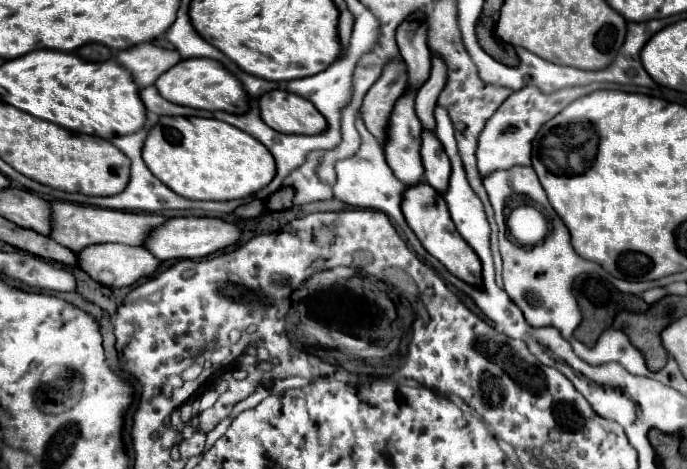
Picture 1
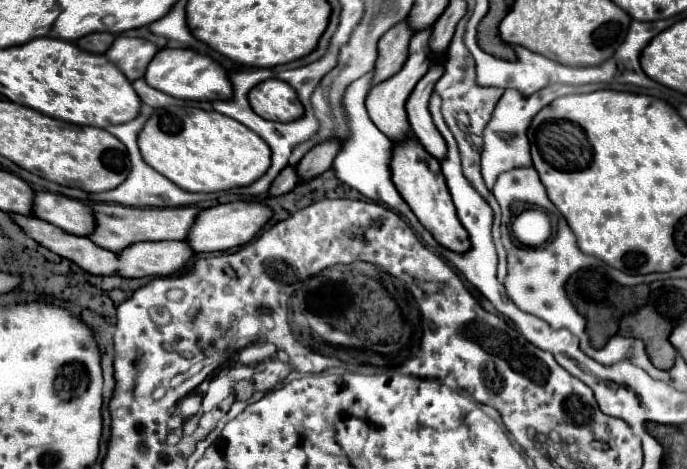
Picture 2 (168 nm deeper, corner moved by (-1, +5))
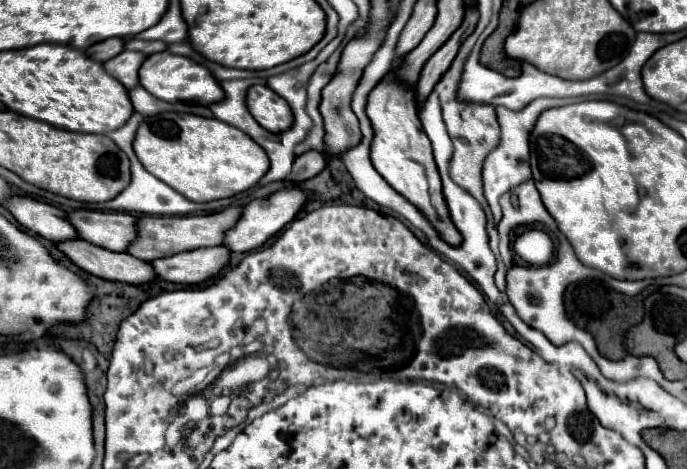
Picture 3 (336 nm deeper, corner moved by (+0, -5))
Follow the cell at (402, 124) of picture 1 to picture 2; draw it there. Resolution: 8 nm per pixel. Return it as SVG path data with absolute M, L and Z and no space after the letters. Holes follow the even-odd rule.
M431 26L425 28L425 30L419 30L415 32L415 36L411 38L409 42L409 56L403 64L403 68L391 76L389 80L383 80L379 84L375 84L371 90L369 90L369 96L367 96L367 110L369 110L369 116L373 120L373 124L389 138L389 140L403 140L405 134L407 134L407 128L409 128L409 120L407 120L407 112L405 112L405 102L409 98L409 94L413 92L415 84L421 80L421 76L429 70L431 66L431 50L429 50L429 36L431 36Z

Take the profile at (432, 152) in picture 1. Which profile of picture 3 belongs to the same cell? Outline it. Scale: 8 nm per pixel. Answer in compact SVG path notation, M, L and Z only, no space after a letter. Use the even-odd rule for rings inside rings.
M472 6L470 10L466 10L466 16L464 16L464 22L460 24L460 28L424 64L424 68L420 72L420 80L416 84L416 102L418 102L418 108L422 106L424 98L434 90L434 86L440 82L440 78L444 76L444 72L450 68L450 64L452 64L452 60L454 60L454 56L456 56L462 40L474 30L476 20L478 20L478 12L476 12L476 6Z

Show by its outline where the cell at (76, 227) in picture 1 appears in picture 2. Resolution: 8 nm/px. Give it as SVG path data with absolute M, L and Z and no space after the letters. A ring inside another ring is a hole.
M93 204L95 212L95 232L89 236L101 248L121 252L135 242L143 240L187 240L189 230L201 212L197 206L183 208L129 208L121 204Z

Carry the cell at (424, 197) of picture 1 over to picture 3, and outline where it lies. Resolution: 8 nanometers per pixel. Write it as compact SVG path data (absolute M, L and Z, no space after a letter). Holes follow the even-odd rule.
M388 74L372 92L368 98L366 114L374 128L374 140L372 140L372 164L380 172L380 176L404 198L408 198L434 226L434 230L440 234L440 238L450 246L460 246L462 236L456 230L448 206L444 202L442 194L442 182L438 168L434 164L432 146L426 138L426 132L422 130L418 110L416 110L416 96L412 88L400 86L392 74Z

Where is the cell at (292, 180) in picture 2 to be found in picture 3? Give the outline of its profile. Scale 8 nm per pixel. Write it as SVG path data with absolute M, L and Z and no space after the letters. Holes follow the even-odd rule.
M310 152L310 154L302 154L302 158L296 158L292 164L292 172L290 172L290 182L298 182L302 184L304 180L316 176L322 168L326 166L326 158L322 152Z

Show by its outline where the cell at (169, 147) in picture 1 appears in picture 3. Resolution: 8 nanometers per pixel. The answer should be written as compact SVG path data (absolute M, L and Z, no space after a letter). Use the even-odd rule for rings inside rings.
M164 112L144 118L136 132L134 152L150 174L192 202L212 202L244 192L256 186L270 168L266 152L248 134L216 118L194 114Z

